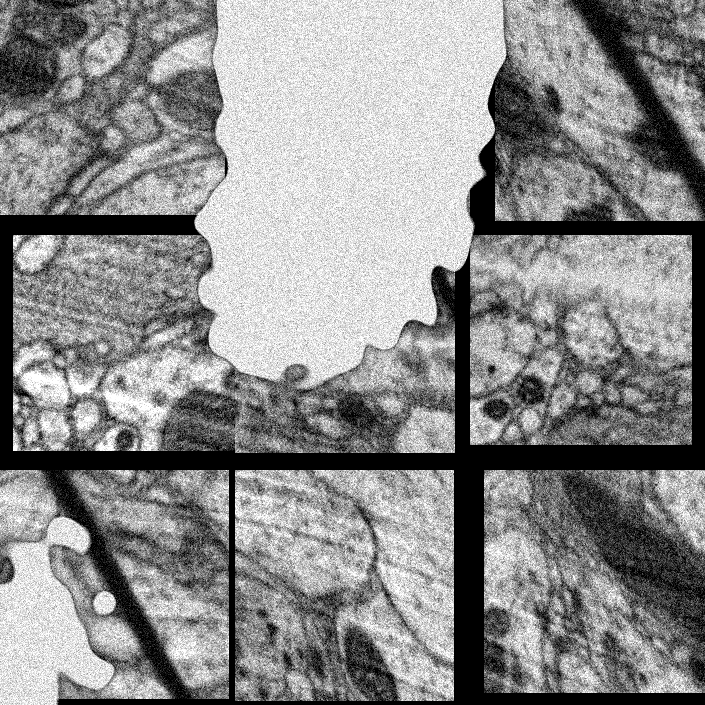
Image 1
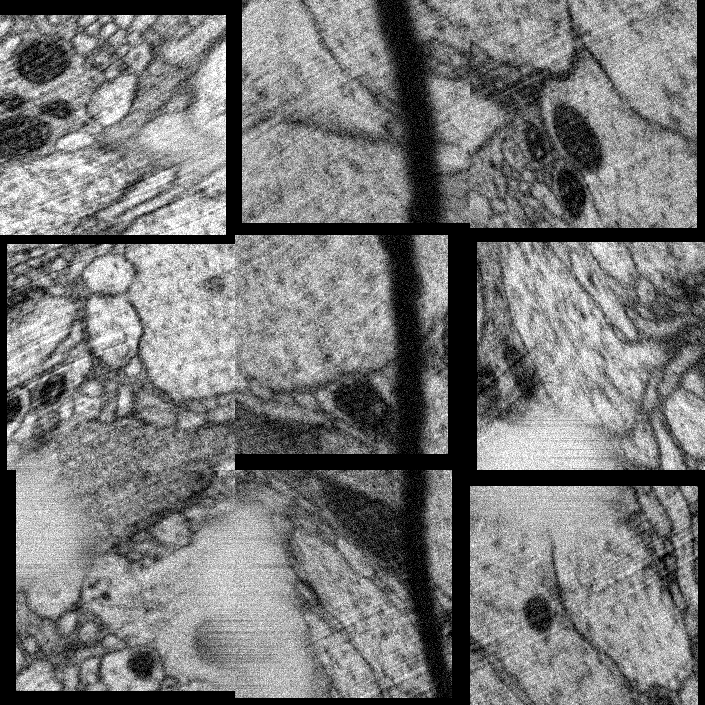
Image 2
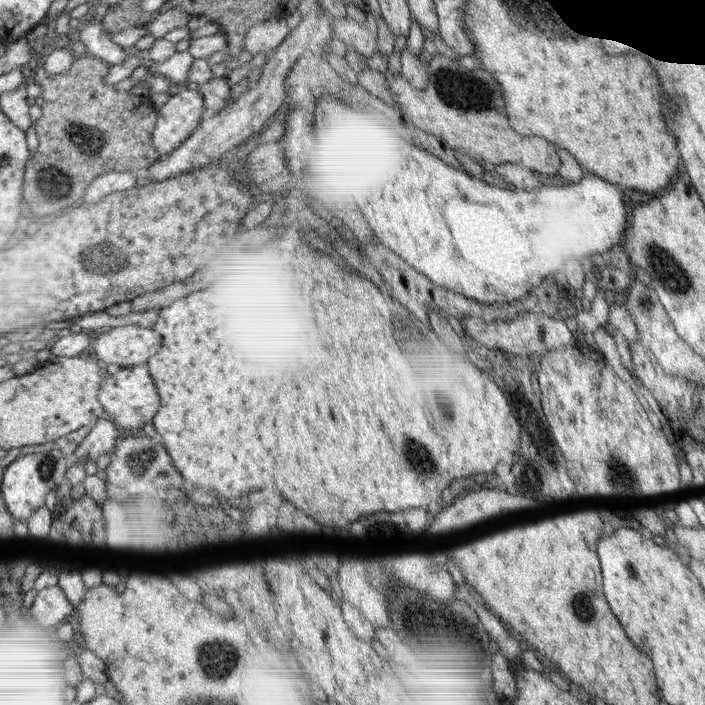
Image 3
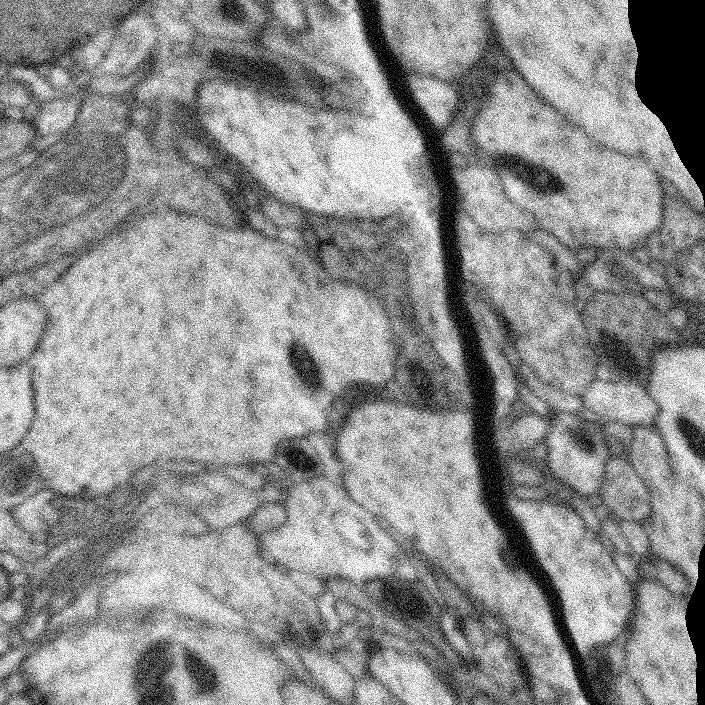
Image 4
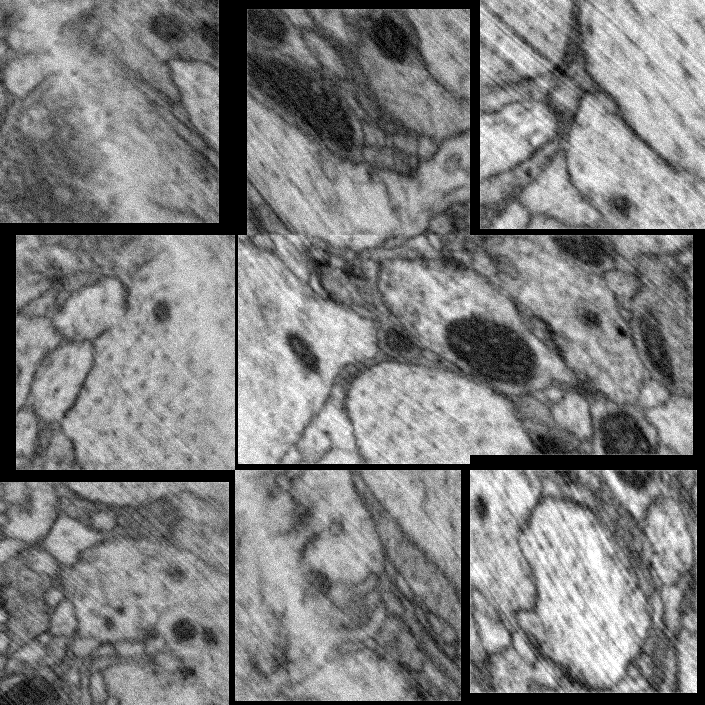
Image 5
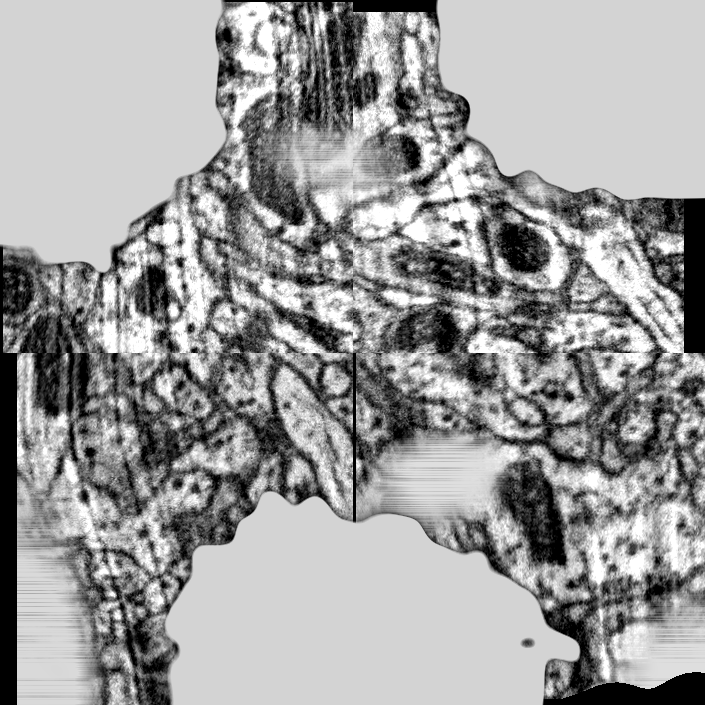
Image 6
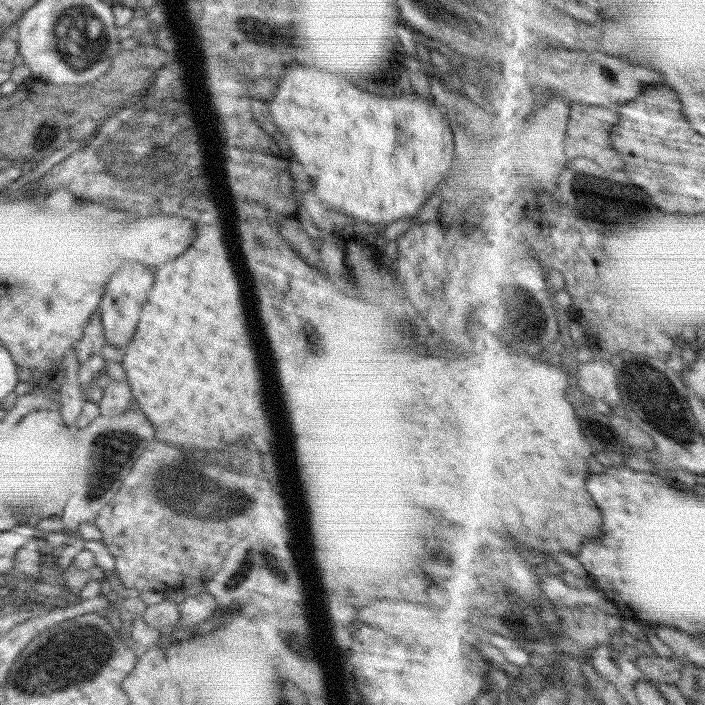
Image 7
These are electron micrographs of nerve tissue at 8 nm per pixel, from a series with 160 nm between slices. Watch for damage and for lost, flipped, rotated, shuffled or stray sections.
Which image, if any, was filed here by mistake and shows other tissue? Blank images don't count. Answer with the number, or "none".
6

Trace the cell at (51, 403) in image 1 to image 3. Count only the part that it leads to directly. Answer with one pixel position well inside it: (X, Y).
(49, 609)

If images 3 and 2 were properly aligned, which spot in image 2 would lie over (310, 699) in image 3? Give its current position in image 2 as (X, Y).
(322, 622)

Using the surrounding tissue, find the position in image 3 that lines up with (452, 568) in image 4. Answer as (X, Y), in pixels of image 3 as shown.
(509, 599)

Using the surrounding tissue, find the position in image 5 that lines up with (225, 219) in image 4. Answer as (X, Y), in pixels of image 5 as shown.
(207, 205)

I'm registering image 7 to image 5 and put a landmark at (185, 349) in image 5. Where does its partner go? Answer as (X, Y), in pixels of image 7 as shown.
(231, 292)

